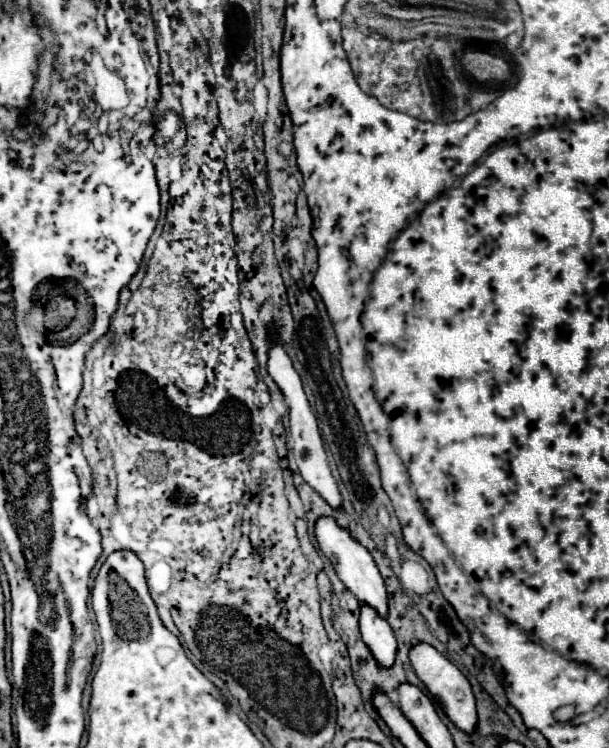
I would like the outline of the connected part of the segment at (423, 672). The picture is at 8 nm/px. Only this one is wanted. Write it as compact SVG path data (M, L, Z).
M412 644L410 646L410 664L416 670L418 678L426 684L430 694L438 700L438 704L442 706L446 716L460 730L472 732L476 728L476 702L474 702L474 694L472 694L472 688L470 688L470 682L466 680L466 676L444 654L440 654L430 644Z

